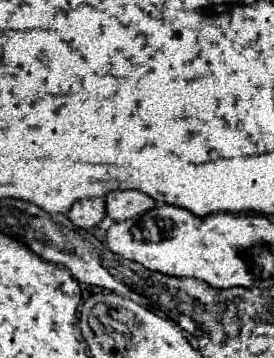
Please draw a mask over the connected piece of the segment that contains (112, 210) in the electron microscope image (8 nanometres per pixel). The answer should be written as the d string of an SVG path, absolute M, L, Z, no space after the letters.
M111 190L109 194L103 196L105 200L105 214L113 220L125 220L131 218L139 212L149 210L155 202L147 194L141 194L137 190Z

